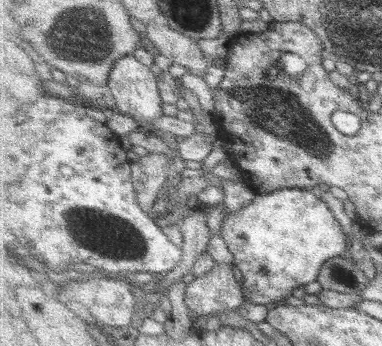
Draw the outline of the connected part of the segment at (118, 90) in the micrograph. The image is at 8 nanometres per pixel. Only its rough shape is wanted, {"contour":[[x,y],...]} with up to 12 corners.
{"contour":[[128,55],[109,80],[115,110],[147,131],[164,116],[159,77]]}

